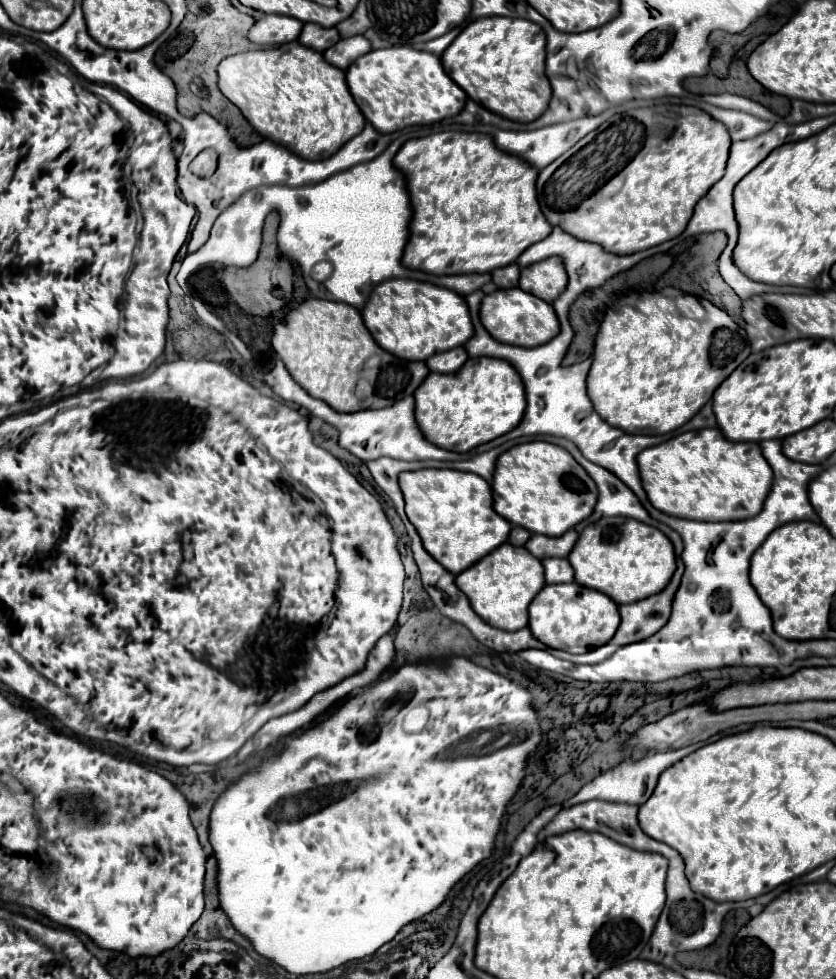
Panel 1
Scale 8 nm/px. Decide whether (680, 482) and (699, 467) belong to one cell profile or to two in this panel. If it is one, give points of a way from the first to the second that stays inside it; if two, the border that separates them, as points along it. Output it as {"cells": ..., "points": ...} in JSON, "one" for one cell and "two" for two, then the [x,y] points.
{"cells":"one","points":[[686,472]]}

